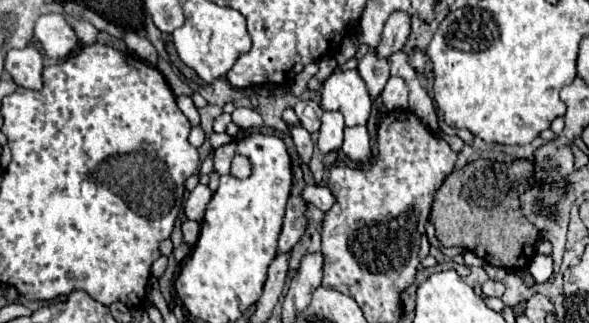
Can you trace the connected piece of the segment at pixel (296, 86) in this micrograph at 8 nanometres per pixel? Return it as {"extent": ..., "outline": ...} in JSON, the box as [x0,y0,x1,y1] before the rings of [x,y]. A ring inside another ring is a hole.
{"extent":[290,62,318,96],"outline":[[[312,62],[312,64],[308,64],[296,78],[294,78],[294,84],[292,84],[292,88],[290,88],[290,92],[294,94],[294,96],[300,96],[304,90],[306,90],[306,84],[308,84],[308,80],[314,76],[318,72],[318,62]]]}

